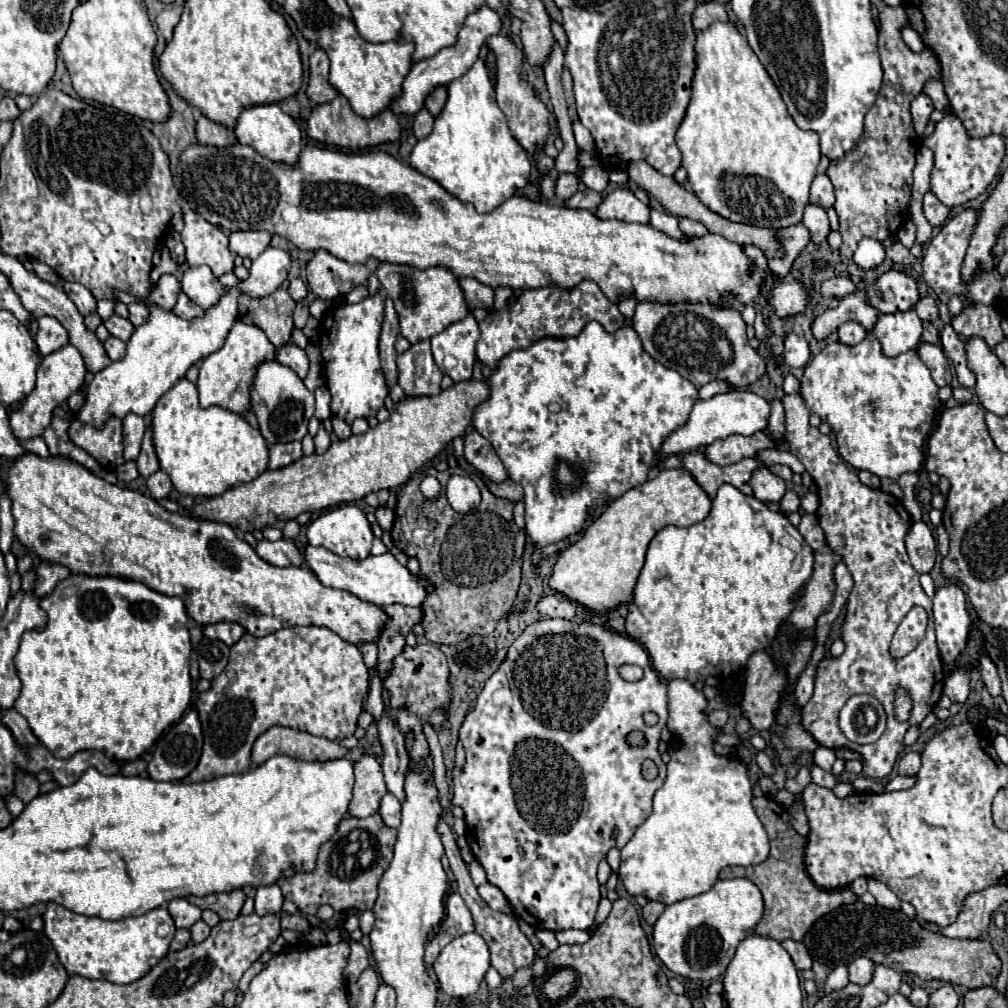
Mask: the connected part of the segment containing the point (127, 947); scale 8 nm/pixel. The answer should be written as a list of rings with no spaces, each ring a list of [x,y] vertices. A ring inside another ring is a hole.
[[[46,903],[46,911],[42,913],[42,919],[44,919],[44,933],[52,941],[58,961],[64,965],[64,969],[70,975],[80,975],[80,977],[88,977],[88,979],[106,979],[112,983],[132,983],[132,981],[140,979],[144,973],[148,973],[148,969],[152,969],[156,963],[160,963],[160,959],[168,953],[170,941],[176,933],[174,921],[164,907],[152,909],[140,917],[104,921],[100,917],[78,915],[58,903]]]

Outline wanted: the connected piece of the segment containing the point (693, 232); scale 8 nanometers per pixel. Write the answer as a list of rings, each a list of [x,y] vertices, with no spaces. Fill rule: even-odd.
[[[680,217],[678,223],[680,223],[680,231],[682,231],[684,235],[688,235],[688,237],[700,237],[700,235],[708,233],[708,229],[706,229],[702,223],[698,223],[698,221],[692,221],[692,219],[686,219],[686,217]]]

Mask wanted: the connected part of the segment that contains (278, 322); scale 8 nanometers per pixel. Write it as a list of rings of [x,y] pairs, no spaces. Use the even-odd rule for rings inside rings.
[[[276,289],[272,295],[262,299],[240,297],[240,319],[260,327],[274,347],[282,347],[290,341],[294,329],[294,305],[296,303],[286,289]]]

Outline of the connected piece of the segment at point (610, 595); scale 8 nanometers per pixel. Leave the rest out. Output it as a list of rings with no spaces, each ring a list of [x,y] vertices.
[[[662,469],[654,479],[606,505],[596,521],[586,527],[586,533],[556,559],[548,585],[590,611],[602,613],[614,609],[632,599],[632,589],[652,537],[668,525],[690,527],[700,523],[708,517],[710,509],[712,499],[688,469]]]

